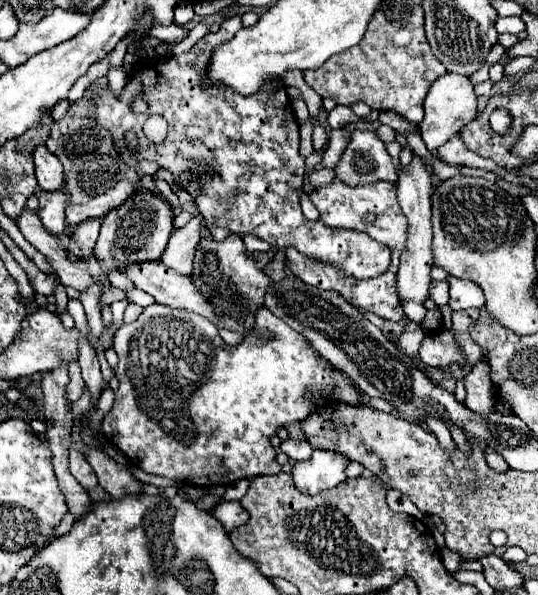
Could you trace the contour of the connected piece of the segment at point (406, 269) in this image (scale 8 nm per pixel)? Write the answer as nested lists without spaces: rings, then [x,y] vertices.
[[[412,156],[412,164],[404,168],[398,180],[398,202],[408,222],[408,240],[400,256],[398,270],[398,296],[404,300],[404,314],[412,322],[422,322],[426,308],[424,300],[428,298],[430,286],[430,268],[432,268],[432,212],[430,212],[430,174],[424,170],[424,164]]]

